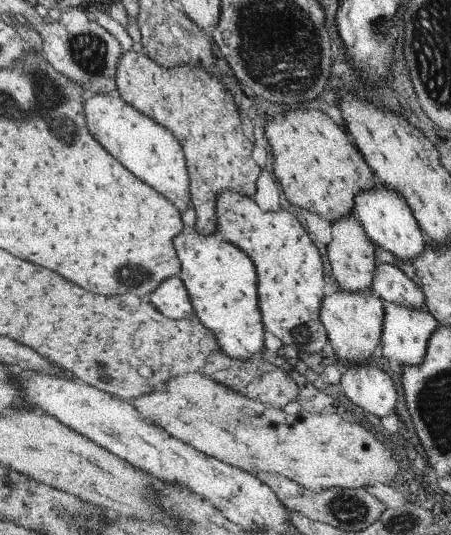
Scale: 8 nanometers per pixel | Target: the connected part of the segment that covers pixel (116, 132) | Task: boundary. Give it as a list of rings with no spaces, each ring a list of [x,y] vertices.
[[[86,95],[83,107],[89,133],[111,157],[119,161],[127,171],[131,171],[137,179],[141,179],[165,199],[169,199],[179,213],[189,207],[188,170],[184,150],[181,151],[181,145],[167,129],[126,104],[119,96]]]

